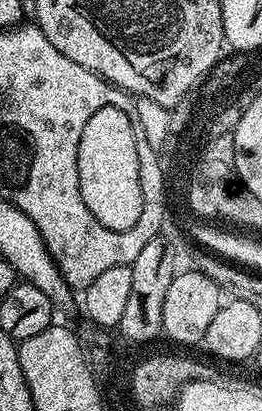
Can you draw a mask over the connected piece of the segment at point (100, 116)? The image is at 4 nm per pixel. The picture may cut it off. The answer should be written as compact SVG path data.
M111 106L90 116L78 144L78 178L85 202L141 202L140 142L131 114Z

